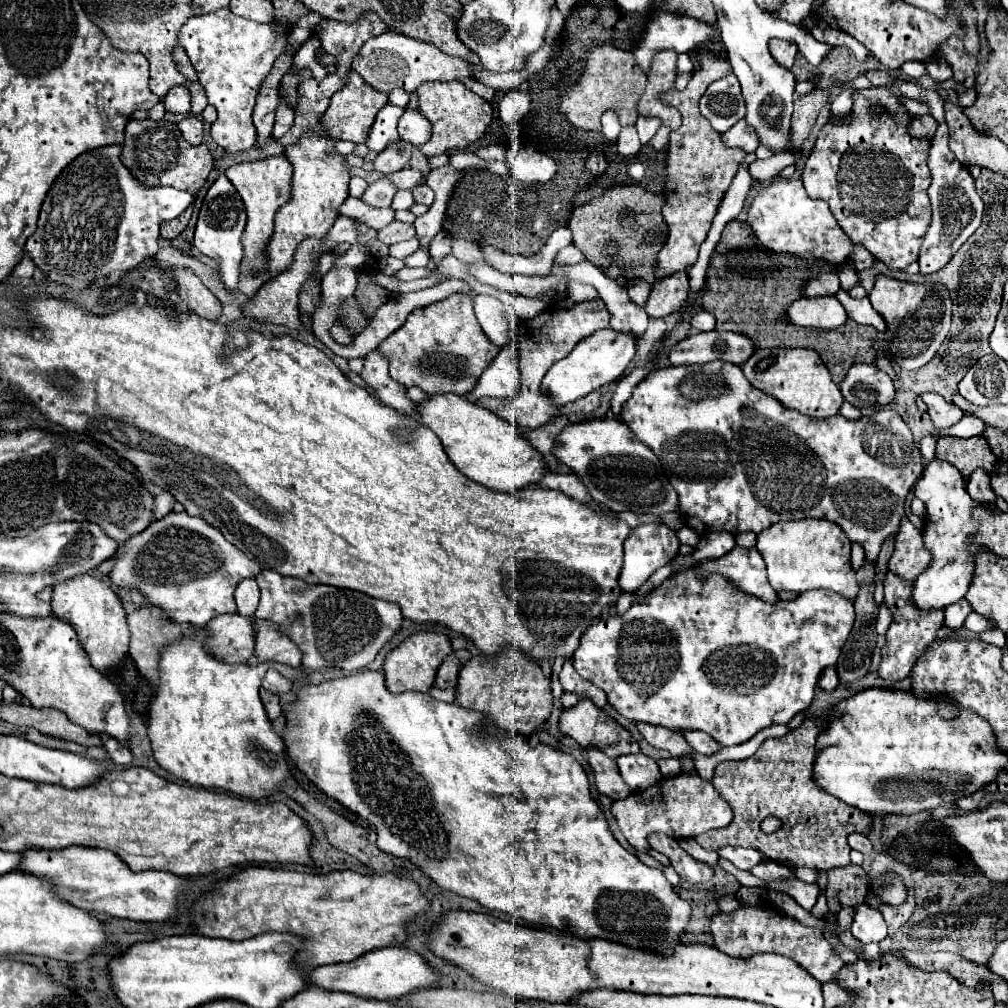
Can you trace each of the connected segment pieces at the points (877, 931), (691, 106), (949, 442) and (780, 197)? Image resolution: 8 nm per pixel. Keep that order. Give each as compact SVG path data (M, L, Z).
M861 903L861 905L857 905L851 933L861 943L879 943L887 937L887 925L885 925L879 909L873 909L873 907Z
M699 49L699 67L693 71L689 85L683 91L669 89L661 93L659 99L681 111L681 127L671 131L669 139L669 157L667 157L667 183L665 183L665 207L663 217L669 225L669 239L659 253L659 275L669 275L679 269L687 269L697 261L699 247L707 239L711 221L717 213L723 195L727 193L739 165L745 161L743 149L727 147L721 141L721 133L715 131L709 121L699 113L699 99L703 91L717 79L723 79L731 73L725 57L709 49Z
M943 437L937 443L935 457L955 465L965 475L965 479L969 479L969 475L979 467L991 473L993 467L997 465L997 457L991 453L991 447L987 445L987 441L983 441L983 437L971 437L971 439Z
M773 177L771 187L757 193L751 203L747 223L753 227L757 239L771 251L791 253L795 257L805 257L809 261L811 279L817 275L815 257L823 257L831 265L841 265L847 261L849 251L853 247L851 239L837 225L829 205L821 199L811 199L805 193L801 181L785 181L781 177Z

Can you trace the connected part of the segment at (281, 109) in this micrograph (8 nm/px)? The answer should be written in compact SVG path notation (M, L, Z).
M279 97L279 107L275 111L275 127L273 127L273 139L279 139L281 135L285 135L289 131L289 127L293 125L293 109L287 105L285 97Z

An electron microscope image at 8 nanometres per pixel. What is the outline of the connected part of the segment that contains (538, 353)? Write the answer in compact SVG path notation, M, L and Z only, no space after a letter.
M595 299L591 303L579 303L569 309L545 309L539 315L535 315L533 319L523 319L523 321L517 321L513 325L513 339L511 339L513 347L517 349L517 363L519 363L519 371L521 371L521 383L519 383L517 397L486 397L481 401L478 400L477 405L489 409L497 417L501 417L513 425L537 429L537 427L543 427L543 425L555 421L561 411L559 405L551 405L551 401L547 401L547 397L543 397L541 379L545 377L547 369L555 361L563 359L567 353L571 353L571 349L583 337L595 333L597 329L609 327L609 311L601 299Z

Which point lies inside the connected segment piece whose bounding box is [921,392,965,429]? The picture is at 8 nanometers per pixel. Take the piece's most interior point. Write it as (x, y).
(944, 414)

